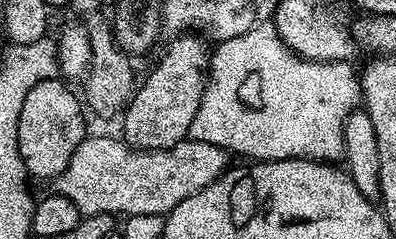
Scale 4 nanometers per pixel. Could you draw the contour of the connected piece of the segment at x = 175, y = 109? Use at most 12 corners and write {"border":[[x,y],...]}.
{"border":[[170,39],[123,112],[124,142],[183,142],[205,91],[210,44]]}

